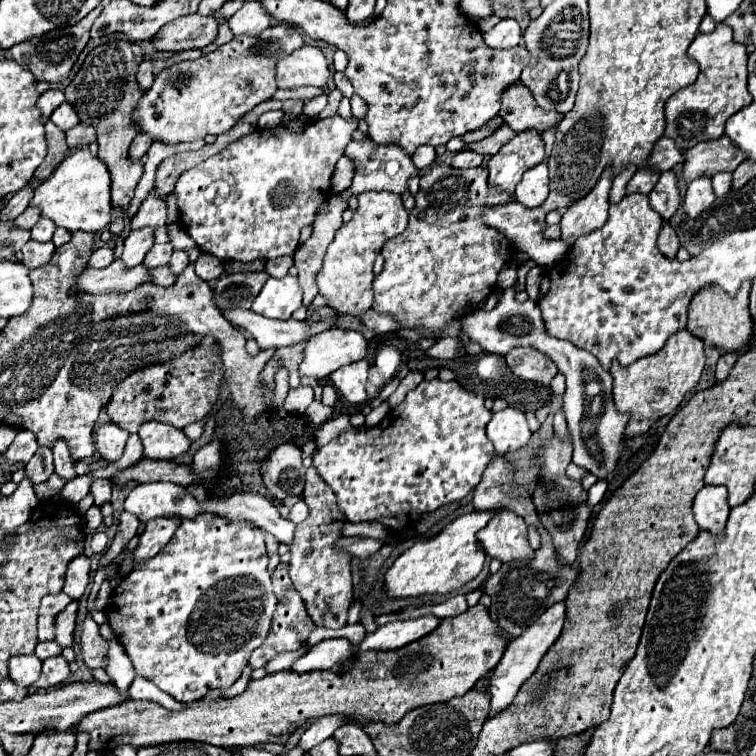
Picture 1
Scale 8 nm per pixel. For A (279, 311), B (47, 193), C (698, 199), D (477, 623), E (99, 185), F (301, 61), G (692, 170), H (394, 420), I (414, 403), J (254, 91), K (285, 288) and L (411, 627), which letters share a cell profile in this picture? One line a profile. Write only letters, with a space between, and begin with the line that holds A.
A K
B E
C
D
F
G
H I
J
L

